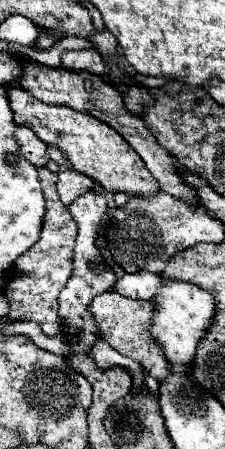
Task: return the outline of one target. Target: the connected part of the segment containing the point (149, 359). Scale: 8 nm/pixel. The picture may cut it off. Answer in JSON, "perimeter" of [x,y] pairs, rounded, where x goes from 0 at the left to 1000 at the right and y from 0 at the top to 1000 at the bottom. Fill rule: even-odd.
{"perimeter":[[[471,650],[471,655],[444,655],[427,668],[409,668],[400,695],[436,713],[471,762],[507,780],[524,780],[542,793],[604,802],[702,851],[738,846],[738,837],[756,833],[756,806],[738,802],[729,780],[702,771],[702,762],[667,744],[667,717],[693,699],[693,677],[676,668],[587,668],[560,659],[524,659],[516,650]]]}

